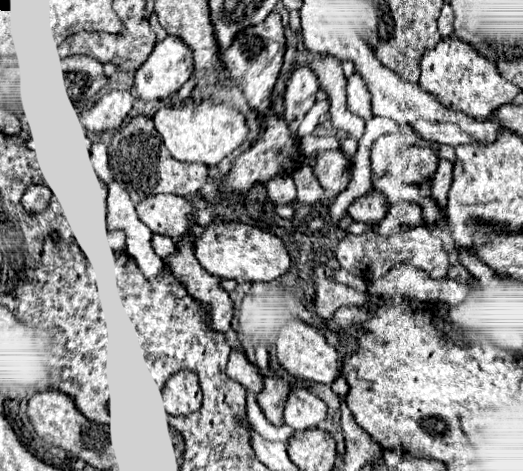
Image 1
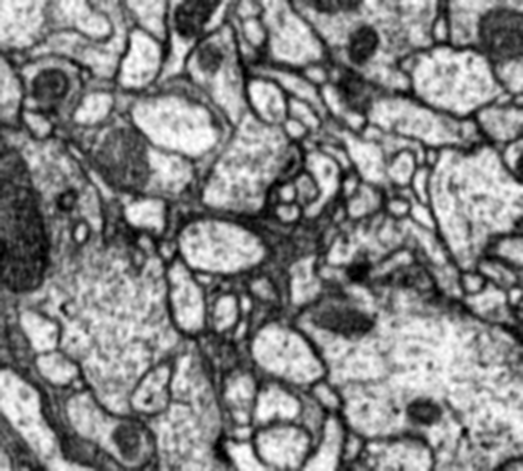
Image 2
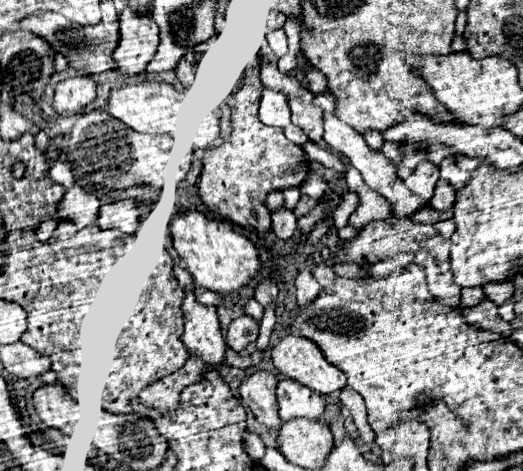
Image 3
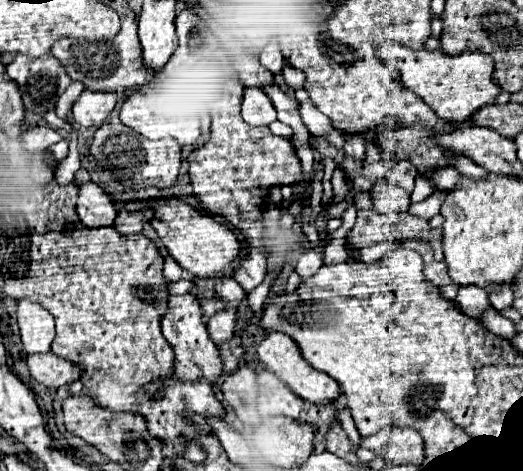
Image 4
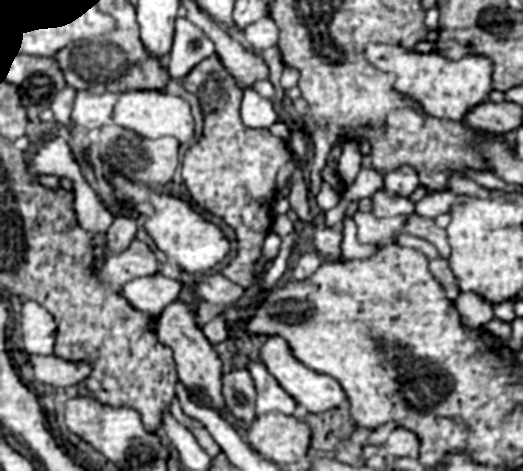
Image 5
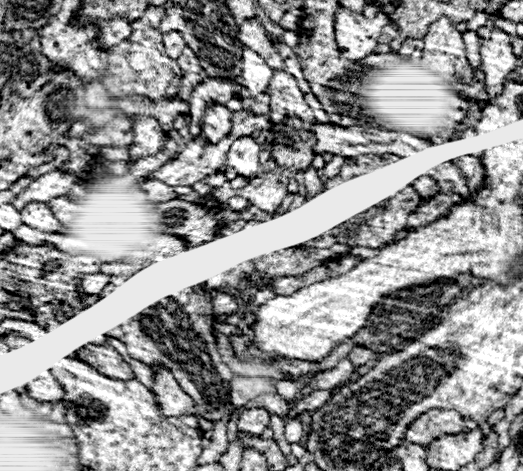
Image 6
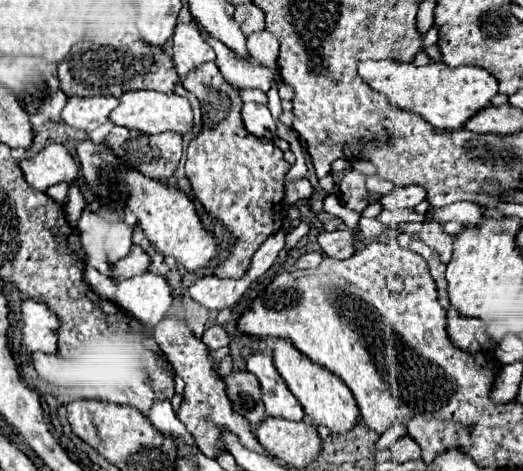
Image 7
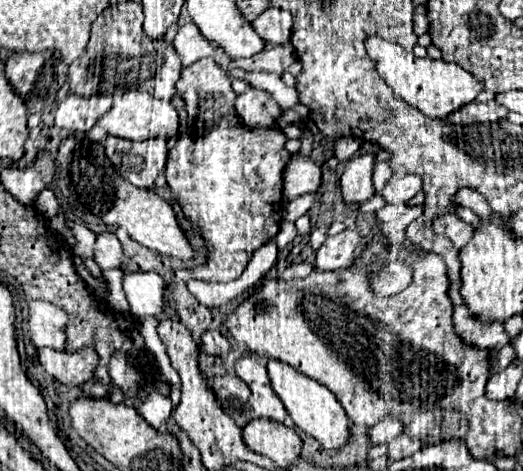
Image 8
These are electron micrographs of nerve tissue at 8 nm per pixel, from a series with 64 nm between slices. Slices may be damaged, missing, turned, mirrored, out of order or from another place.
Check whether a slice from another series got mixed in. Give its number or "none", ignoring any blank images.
6

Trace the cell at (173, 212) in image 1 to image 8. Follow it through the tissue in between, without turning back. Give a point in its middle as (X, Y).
(108, 250)

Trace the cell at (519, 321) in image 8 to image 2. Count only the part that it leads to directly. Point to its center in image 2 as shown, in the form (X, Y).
(497, 271)

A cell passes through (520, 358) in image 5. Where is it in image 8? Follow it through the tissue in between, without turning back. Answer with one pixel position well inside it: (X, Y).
(503, 385)

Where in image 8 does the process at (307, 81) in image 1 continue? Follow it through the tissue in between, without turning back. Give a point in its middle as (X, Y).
(259, 112)

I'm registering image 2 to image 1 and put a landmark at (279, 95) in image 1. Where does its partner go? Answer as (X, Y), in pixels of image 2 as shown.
(252, 99)

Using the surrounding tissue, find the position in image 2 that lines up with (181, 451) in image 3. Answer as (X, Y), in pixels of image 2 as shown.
(166, 452)

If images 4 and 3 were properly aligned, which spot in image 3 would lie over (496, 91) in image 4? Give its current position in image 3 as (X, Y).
(519, 96)

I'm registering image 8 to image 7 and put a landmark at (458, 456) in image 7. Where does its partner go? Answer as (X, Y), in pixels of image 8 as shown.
(453, 451)

